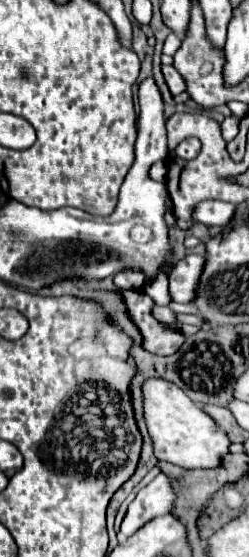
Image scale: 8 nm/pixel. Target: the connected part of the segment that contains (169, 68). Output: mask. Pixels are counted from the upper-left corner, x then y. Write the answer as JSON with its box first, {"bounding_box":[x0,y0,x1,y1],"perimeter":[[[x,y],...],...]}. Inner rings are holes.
{"bounding_box":[163,65,185,95],"perimeter":[[[163,65],[163,75],[165,75],[165,81],[167,81],[169,91],[173,95],[179,95],[185,91],[185,79],[181,77],[181,73],[173,65]]]}

